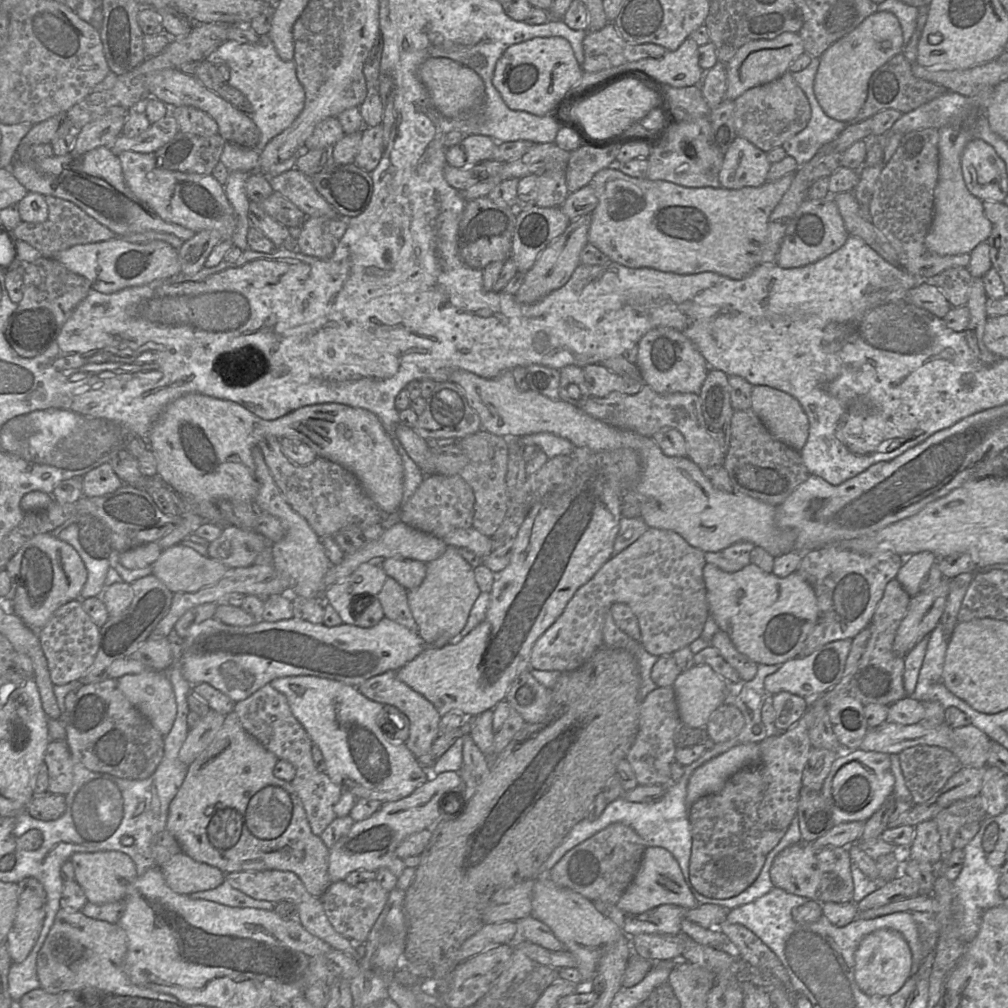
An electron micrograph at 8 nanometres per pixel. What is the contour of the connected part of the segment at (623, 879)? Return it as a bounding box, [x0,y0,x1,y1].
[546,823,646,905]

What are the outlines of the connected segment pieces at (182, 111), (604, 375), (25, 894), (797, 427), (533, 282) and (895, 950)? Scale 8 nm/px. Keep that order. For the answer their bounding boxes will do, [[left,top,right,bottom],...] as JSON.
[[171,106,218,137],[583,364,645,398],[5,877,47,963],[751,386,809,452],[515,214,591,304],[854,929,912,997]]

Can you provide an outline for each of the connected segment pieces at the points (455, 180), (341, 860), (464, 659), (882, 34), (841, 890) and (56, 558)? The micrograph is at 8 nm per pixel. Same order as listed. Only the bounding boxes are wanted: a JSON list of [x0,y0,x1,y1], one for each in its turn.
[[444,160,503,191],[328,772,461,882],[396,448,642,717],[814,12,904,124],[770,841,854,903],[5,534,87,632]]

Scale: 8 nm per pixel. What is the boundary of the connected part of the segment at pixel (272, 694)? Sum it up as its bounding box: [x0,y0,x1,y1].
[233,684,343,836]

